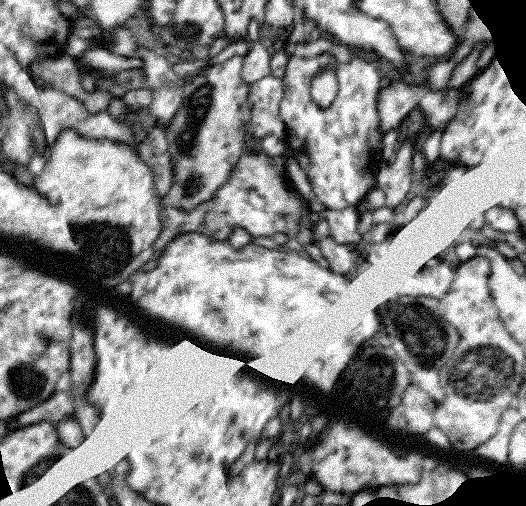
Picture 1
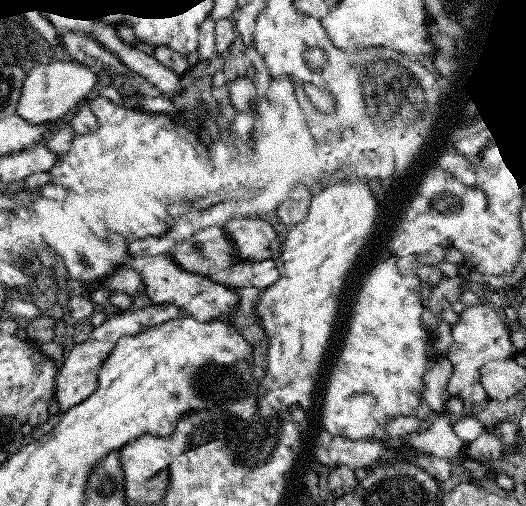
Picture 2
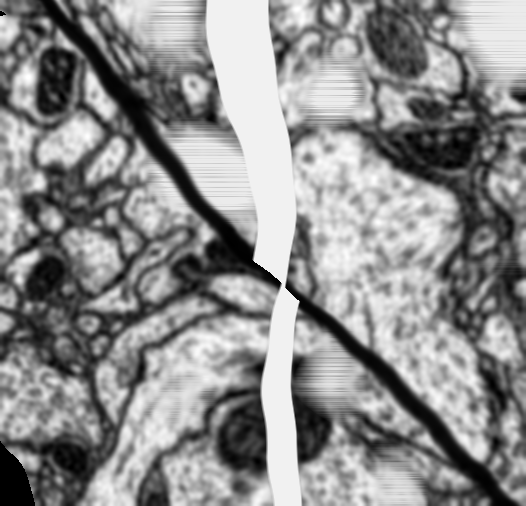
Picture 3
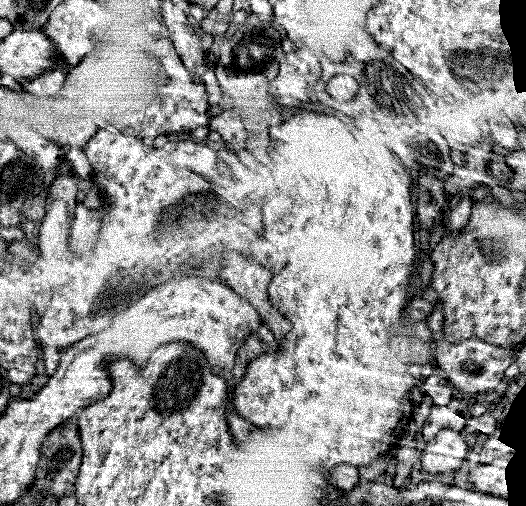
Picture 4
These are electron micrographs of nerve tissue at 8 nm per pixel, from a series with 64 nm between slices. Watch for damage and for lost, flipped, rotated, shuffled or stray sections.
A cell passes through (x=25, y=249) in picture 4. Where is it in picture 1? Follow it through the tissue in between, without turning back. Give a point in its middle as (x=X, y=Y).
(x=136, y=100)

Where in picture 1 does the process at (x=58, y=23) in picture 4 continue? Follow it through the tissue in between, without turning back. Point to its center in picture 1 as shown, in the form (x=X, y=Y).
(x=423, y=32)

